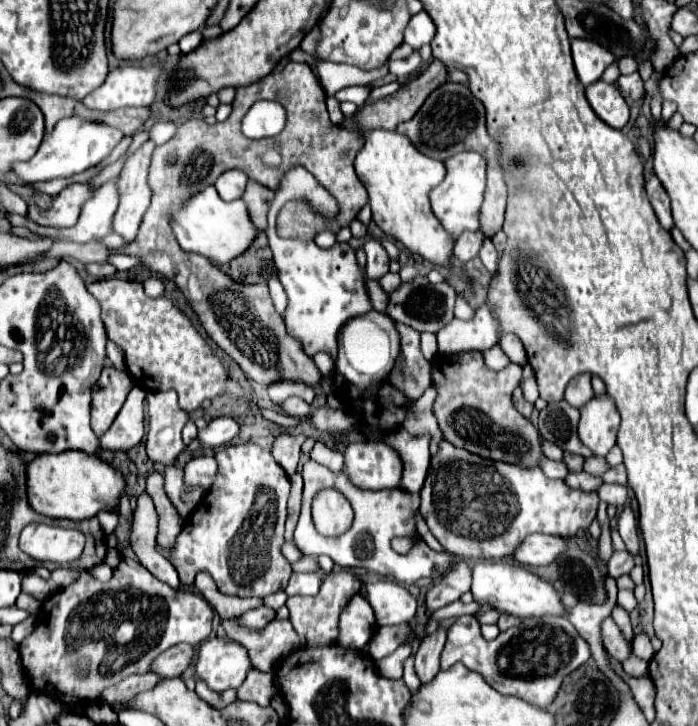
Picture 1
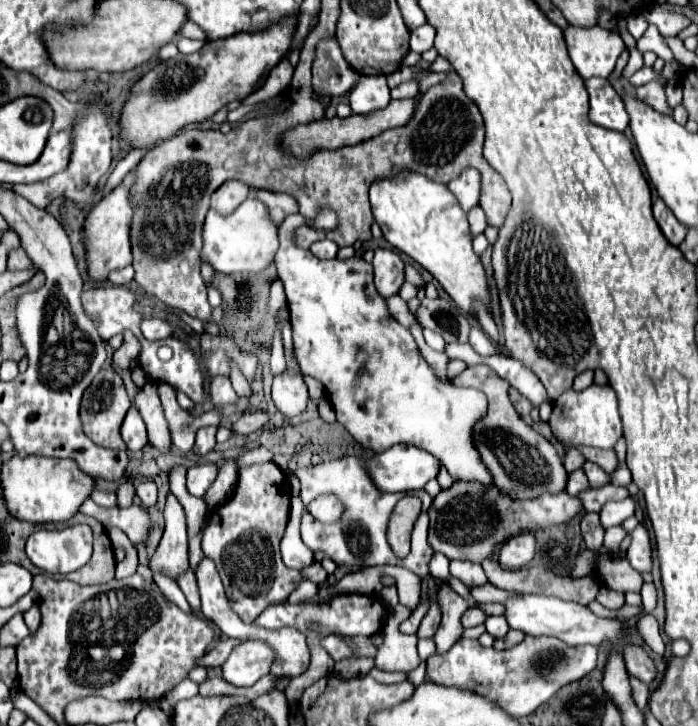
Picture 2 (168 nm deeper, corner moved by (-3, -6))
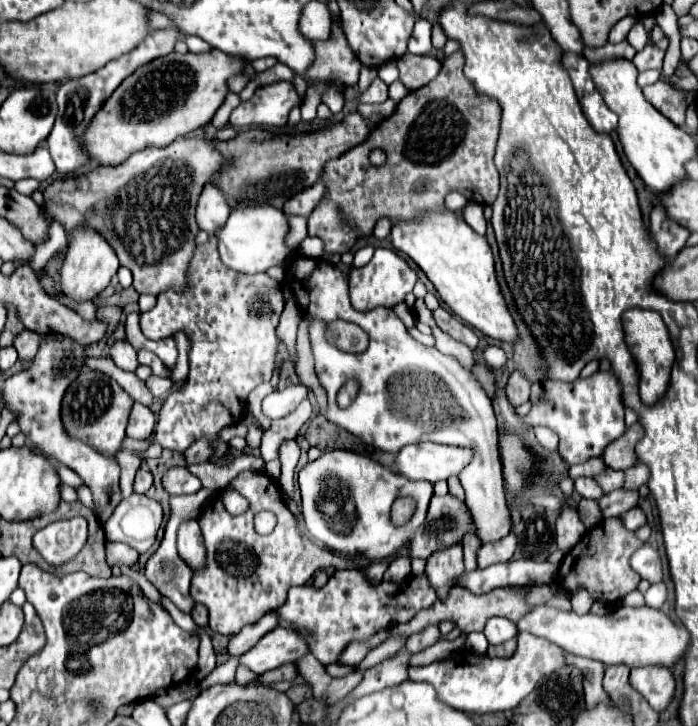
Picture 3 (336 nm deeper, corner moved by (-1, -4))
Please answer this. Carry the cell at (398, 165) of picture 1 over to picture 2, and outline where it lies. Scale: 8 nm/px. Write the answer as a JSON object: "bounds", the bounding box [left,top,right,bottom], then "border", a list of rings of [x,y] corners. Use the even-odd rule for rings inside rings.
{"bounds":[369,170,489,314],"border":[[[399,170],[391,178],[375,180],[369,188],[369,200],[383,238],[431,272],[461,310],[471,314],[473,298],[481,298],[489,304],[487,278],[479,256],[475,256],[471,248],[467,214],[459,208],[445,184],[427,180],[427,176],[419,172]]]}

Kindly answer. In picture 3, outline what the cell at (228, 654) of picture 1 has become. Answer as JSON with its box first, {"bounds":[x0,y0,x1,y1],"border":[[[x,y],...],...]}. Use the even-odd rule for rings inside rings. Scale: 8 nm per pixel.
{"bounds":[241,626,309,674],"border":[[[279,626],[265,634],[249,652],[245,652],[241,656],[241,664],[255,674],[263,674],[287,662],[295,662],[307,652],[309,646],[305,646],[305,638],[301,638],[301,634],[293,634],[293,630],[281,630]]]}

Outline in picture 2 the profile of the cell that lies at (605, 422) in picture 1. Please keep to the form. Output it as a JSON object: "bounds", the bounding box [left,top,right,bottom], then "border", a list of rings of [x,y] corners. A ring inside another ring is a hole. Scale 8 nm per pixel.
{"bounds":[549,384,623,448],"border":[[[593,384],[581,392],[567,390],[559,400],[555,400],[549,424],[551,424],[553,436],[565,446],[583,444],[583,446],[593,446],[593,448],[613,448],[615,442],[623,436],[617,396],[611,386]]]}

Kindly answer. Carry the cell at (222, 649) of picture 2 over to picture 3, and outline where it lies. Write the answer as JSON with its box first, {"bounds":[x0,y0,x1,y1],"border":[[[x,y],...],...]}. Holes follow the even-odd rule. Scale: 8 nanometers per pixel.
{"bounds":[227,610,277,656],"border":[[[271,610],[259,622],[245,626],[239,634],[231,636],[231,642],[227,646],[229,656],[245,654],[245,650],[251,650],[263,638],[263,634],[267,634],[273,628],[277,628],[277,610]]]}

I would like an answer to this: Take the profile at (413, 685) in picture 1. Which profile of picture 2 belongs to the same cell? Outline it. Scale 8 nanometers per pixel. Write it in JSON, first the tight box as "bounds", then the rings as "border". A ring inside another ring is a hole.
{"bounds":[419,638,435,662],"border":[[[421,638],[419,640],[419,658],[425,662],[429,656],[433,656],[435,654],[435,642],[431,640],[431,638]]]}

